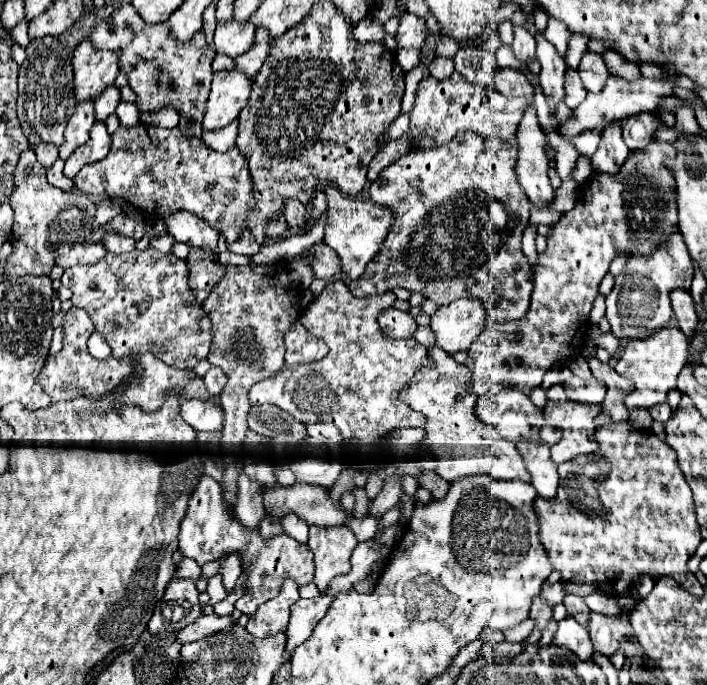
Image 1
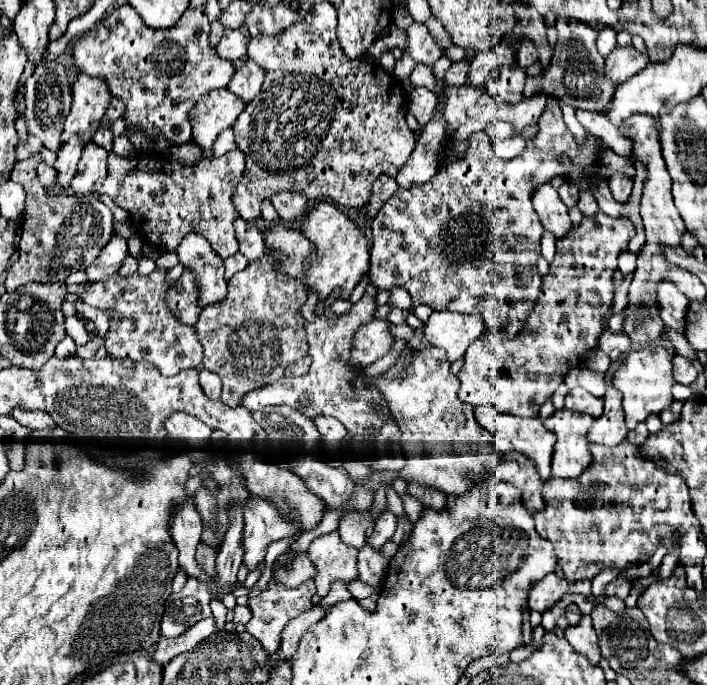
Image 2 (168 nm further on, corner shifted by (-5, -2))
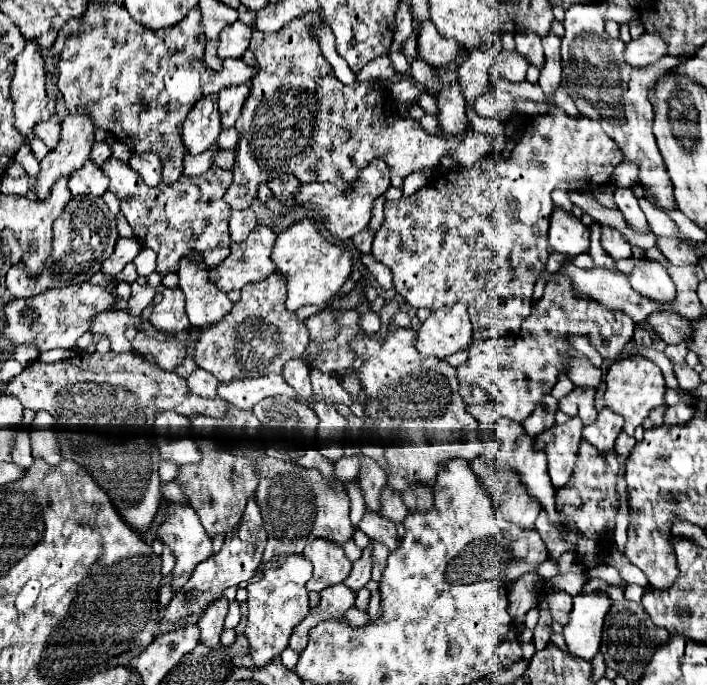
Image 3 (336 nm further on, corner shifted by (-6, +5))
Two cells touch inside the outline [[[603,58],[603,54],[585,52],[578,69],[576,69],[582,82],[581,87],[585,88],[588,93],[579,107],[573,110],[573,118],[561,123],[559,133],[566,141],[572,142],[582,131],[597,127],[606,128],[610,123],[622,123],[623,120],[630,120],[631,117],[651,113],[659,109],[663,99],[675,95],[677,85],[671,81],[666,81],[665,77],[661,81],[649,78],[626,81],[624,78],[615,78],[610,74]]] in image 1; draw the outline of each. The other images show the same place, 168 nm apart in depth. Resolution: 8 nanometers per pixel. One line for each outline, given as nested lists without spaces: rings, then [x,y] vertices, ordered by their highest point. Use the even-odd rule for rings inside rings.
[[[585,52],[577,70],[582,88],[587,92],[599,93],[605,88],[610,71],[607,69],[607,63],[603,59],[603,54]]]
[[[608,76],[605,88],[599,93],[588,92],[584,101],[577,109],[573,110],[573,118],[561,123],[560,135],[566,141],[572,142],[582,131],[595,129],[597,127],[606,128],[610,123],[622,123],[623,120],[630,120],[631,117],[642,116],[643,113],[651,113],[659,109],[663,99],[675,95],[675,83],[666,81],[665,77],[659,80],[639,79],[636,81],[626,81],[624,78]]]

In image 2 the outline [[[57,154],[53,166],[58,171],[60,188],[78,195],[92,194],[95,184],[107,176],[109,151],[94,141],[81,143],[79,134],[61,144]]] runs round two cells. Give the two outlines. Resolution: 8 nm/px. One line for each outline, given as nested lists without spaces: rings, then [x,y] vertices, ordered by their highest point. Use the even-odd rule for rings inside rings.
[[[71,135],[67,143],[61,144],[61,148],[57,152],[58,158],[54,162],[54,169],[58,171],[58,183],[60,188],[69,189],[74,174],[77,171],[77,165],[81,158],[83,143],[81,143],[81,135]]]
[[[94,141],[83,144],[69,191],[78,195],[92,194],[95,184],[107,176],[108,155],[109,151]]]

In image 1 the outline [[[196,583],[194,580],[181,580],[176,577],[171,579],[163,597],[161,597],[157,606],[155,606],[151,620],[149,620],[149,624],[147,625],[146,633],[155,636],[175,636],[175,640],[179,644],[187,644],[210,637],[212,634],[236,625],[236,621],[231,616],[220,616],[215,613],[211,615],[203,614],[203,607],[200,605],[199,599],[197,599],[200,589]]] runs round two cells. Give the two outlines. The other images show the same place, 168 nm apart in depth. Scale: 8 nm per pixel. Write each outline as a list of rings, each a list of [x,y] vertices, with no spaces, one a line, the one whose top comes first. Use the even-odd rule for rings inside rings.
[[[171,579],[163,597],[159,600],[149,620],[146,633],[176,636],[179,630],[193,623],[203,614],[203,607],[199,603],[199,587],[196,581]]]
[[[215,613],[211,615],[201,614],[193,623],[179,630],[179,633],[176,633],[175,640],[179,644],[199,641],[234,625],[236,625],[236,621],[231,616],[220,616]]]

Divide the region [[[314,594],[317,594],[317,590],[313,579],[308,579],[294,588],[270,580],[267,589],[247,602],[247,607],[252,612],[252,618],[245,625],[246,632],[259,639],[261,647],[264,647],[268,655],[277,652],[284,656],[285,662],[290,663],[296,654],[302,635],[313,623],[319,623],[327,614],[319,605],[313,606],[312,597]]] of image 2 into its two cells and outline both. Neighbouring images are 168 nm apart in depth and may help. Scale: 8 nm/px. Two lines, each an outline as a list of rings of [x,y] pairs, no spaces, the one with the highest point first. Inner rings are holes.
[[[308,579],[308,581],[304,581],[304,583],[294,588],[289,588],[270,580],[267,589],[250,598],[247,602],[247,607],[252,612],[252,618],[245,625],[246,632],[259,639],[261,647],[264,647],[268,655],[274,654],[280,647],[282,632],[290,620],[312,609],[312,597],[314,594],[317,594],[317,590],[313,579]]]
[[[316,605],[310,611],[305,611],[305,613],[290,620],[282,632],[280,647],[277,650],[278,654],[284,656],[285,662],[291,662],[292,657],[296,654],[300,638],[307,629],[313,623],[319,623],[326,614],[327,612],[324,612],[323,608]]]

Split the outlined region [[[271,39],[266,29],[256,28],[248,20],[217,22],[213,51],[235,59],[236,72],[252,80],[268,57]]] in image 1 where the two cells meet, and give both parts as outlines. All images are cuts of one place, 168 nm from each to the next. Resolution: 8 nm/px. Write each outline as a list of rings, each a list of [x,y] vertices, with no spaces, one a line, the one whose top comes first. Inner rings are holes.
[[[248,20],[217,22],[213,51],[235,59],[253,46],[255,32],[256,27]]]
[[[256,28],[253,46],[235,58],[236,72],[243,73],[244,76],[248,77],[248,80],[255,78],[255,75],[259,73],[259,70],[263,66],[263,62],[268,57],[271,42],[271,36],[264,28]]]

